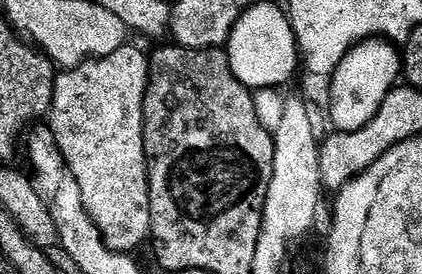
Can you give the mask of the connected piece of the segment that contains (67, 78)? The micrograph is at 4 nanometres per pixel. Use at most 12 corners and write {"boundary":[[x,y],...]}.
{"boundary":[[149,55],[62,70],[47,125],[112,251],[151,235]]}

